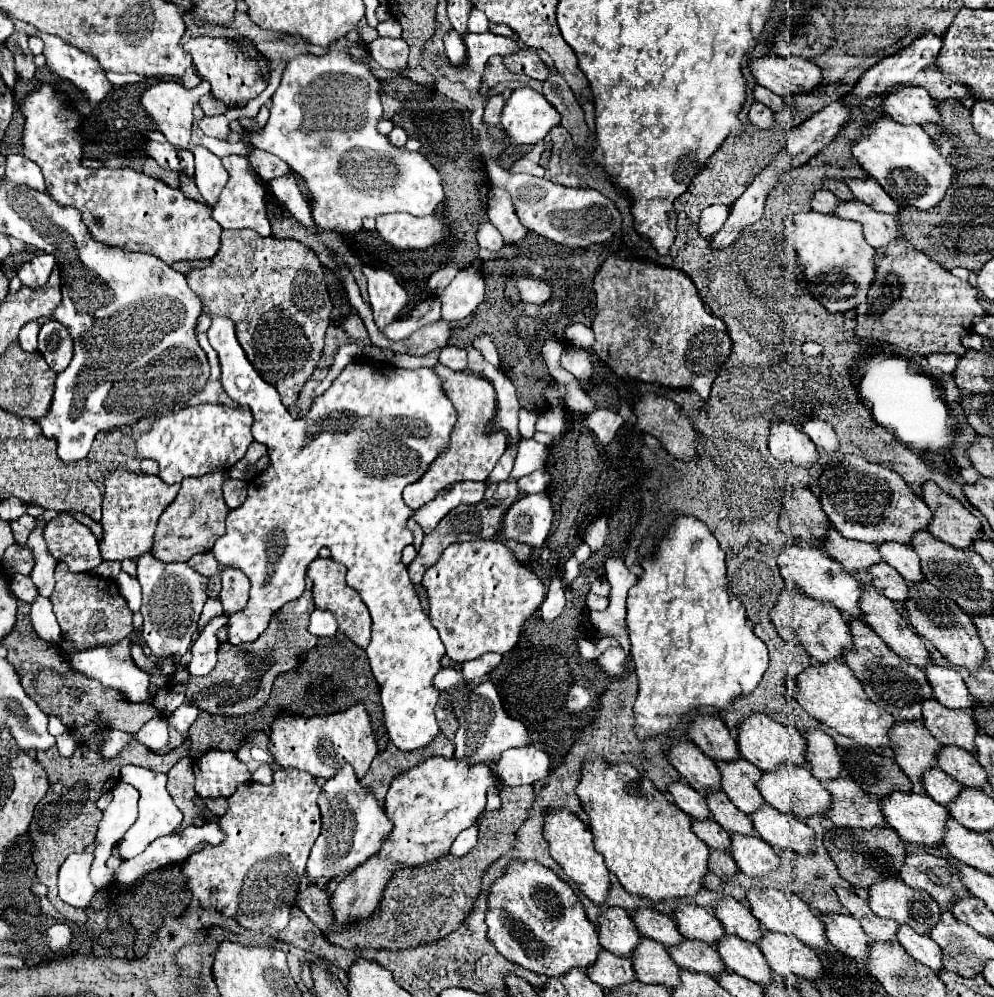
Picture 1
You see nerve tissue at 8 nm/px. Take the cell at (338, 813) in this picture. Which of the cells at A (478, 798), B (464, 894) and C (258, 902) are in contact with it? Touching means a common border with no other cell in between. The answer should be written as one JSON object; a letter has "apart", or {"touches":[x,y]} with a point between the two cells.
{"A":{"touches":[383,837]},"B":{"touches":[317,883]},"C":{"touches":[320,828]}}

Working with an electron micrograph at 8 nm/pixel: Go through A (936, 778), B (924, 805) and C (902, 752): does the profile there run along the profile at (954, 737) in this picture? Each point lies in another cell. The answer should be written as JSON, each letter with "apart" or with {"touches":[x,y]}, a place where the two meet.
{"A":"apart","B":"apart","C":{"touches":[930,732]}}

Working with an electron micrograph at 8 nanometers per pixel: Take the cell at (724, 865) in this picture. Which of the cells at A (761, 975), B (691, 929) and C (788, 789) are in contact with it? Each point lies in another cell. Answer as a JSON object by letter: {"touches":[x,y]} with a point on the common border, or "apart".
{"A":"apart","B":"apart","C":"apart"}

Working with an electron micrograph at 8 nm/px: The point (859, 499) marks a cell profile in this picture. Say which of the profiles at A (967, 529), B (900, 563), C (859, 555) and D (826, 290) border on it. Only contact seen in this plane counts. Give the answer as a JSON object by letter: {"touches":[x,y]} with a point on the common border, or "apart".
{"A":{"touches":[928,507]},"B":{"touches":[894,541]},"C":{"touches":[852,538]},"D":"apart"}

